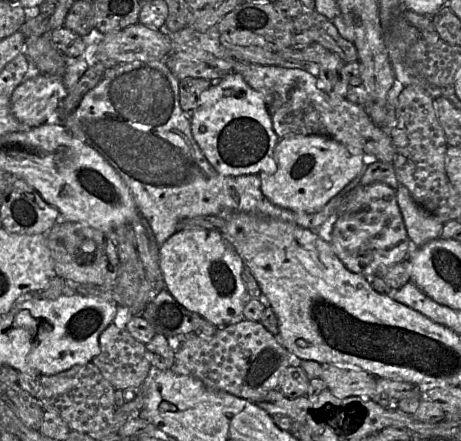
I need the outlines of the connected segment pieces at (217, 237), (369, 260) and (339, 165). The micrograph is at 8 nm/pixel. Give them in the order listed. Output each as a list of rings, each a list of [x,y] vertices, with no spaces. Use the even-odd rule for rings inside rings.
[[[177,230],[159,246],[159,268],[166,289],[184,307],[218,327],[243,319],[248,294],[242,278],[244,263],[219,230]]]
[[[376,182],[359,185],[346,195],[346,211],[332,225],[329,243],[342,263],[366,278],[380,275],[386,268],[408,258],[412,251],[396,191]]]
[[[319,135],[290,137],[277,143],[271,165],[258,174],[263,195],[274,205],[294,212],[312,213],[322,209],[342,192],[366,165],[367,156],[353,154],[349,148],[331,138]]]

